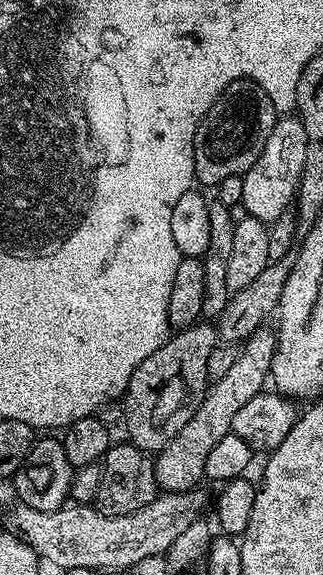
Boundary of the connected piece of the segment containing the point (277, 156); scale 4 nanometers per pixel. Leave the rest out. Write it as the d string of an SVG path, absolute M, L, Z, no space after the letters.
M278 118L275 129L271 129L271 137L267 137L267 145L263 145L259 161L255 161L255 165L251 165L251 169L243 176L241 204L246 207L247 215L268 225L286 214L294 206L297 197L303 161L307 161L307 129L303 129L300 118Z

